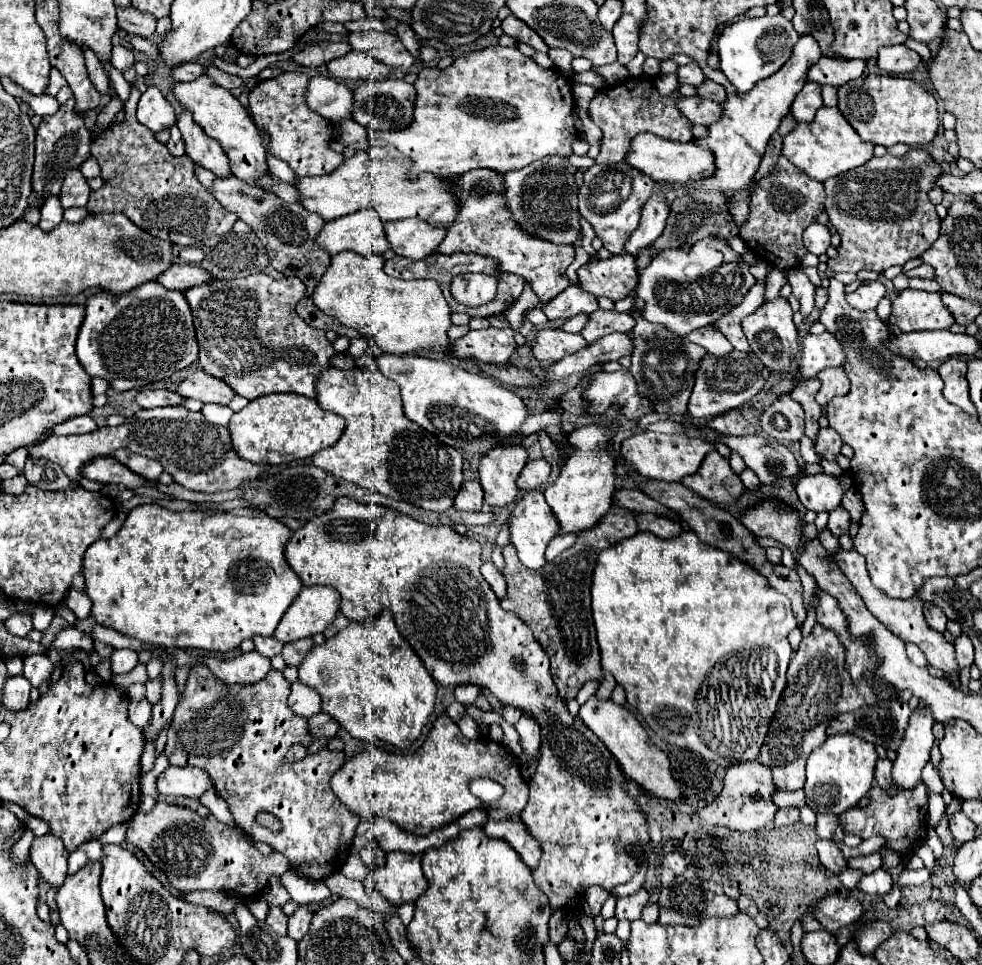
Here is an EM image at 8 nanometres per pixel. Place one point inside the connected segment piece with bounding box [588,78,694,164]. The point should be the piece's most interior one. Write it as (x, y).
(621, 112)

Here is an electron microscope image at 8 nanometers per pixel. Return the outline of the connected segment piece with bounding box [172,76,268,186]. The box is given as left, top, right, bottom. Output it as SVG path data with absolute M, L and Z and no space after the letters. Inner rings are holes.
M200 76L194 82L180 82L172 88L182 108L190 110L194 114L194 120L204 128L204 132L216 138L220 146L226 150L226 156L230 158L232 174L252 186L258 186L256 180L268 174L268 162L266 162L266 148L264 148L262 132L254 124L250 110L242 106L240 100L230 90L224 90L208 76Z

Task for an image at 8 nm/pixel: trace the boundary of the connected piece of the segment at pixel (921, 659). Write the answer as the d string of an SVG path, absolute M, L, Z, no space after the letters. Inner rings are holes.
M906 644L906 652L908 652L908 658L910 658L916 666L928 666L928 660L926 660L926 656L920 652L918 646Z

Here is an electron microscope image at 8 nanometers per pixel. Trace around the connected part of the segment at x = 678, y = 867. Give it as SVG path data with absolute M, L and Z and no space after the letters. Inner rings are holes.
M670 852L664 856L664 866L668 866L670 869L674 870L676 876L679 876L687 869L687 863L684 856L679 852Z

